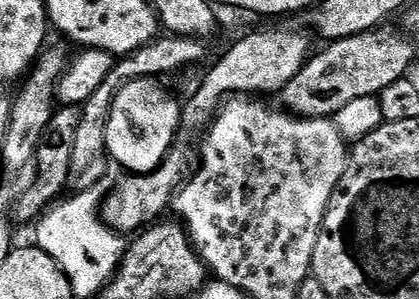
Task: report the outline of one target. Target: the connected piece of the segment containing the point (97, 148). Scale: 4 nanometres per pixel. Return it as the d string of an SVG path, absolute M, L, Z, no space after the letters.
M163 35L161 38L153 40L151 44L146 44L140 50L130 53L129 56L123 56L115 63L114 69L104 78L103 84L88 98L86 103L81 105L80 127L77 130L80 141L80 160L86 163L86 169L82 176L86 182L94 182L102 172L102 156L107 155L106 150L106 131L108 130L108 118L112 114L112 102L116 94L128 82L139 80L145 76L151 78L161 77L161 72L178 72L181 68L190 68L193 64L198 64L206 56L206 48L201 39L197 36L171 36Z

